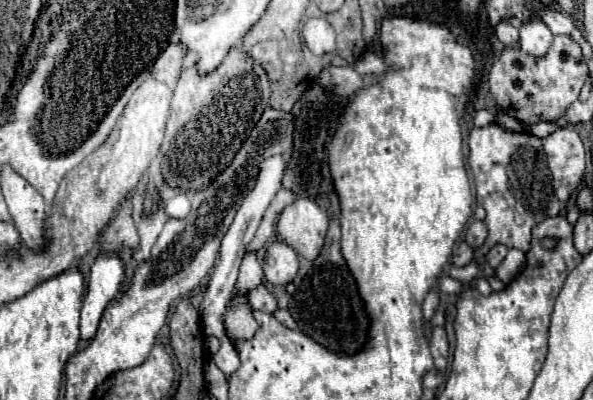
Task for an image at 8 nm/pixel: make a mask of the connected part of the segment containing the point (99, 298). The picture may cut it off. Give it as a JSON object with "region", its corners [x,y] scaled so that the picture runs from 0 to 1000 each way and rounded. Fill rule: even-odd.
{"region":[[[172,635],[159,655],[159,665],[152,675],[148,735],[142,745],[138,780],[135,780],[135,850],[148,855],[159,845],[175,770],[206,725],[209,700],[212,700],[209,660],[199,635],[189,635],[189,640]]]}

